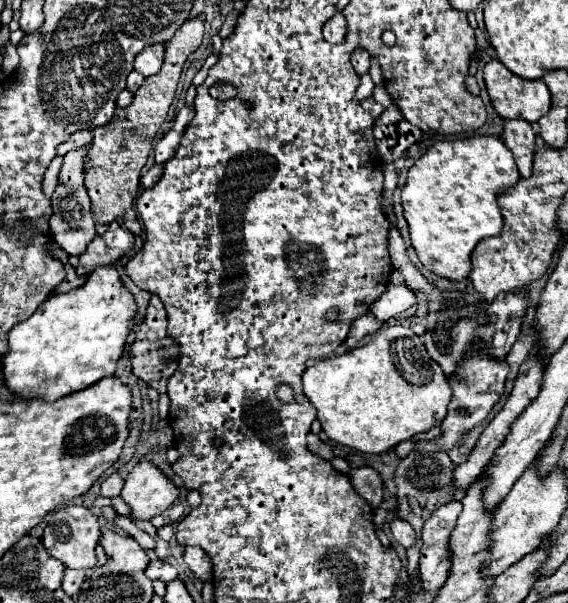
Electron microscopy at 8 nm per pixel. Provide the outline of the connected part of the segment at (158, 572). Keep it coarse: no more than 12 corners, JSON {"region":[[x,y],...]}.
{"region":[[153,560],[145,574],[149,580],[165,584],[177,578],[175,570],[165,560]]}

